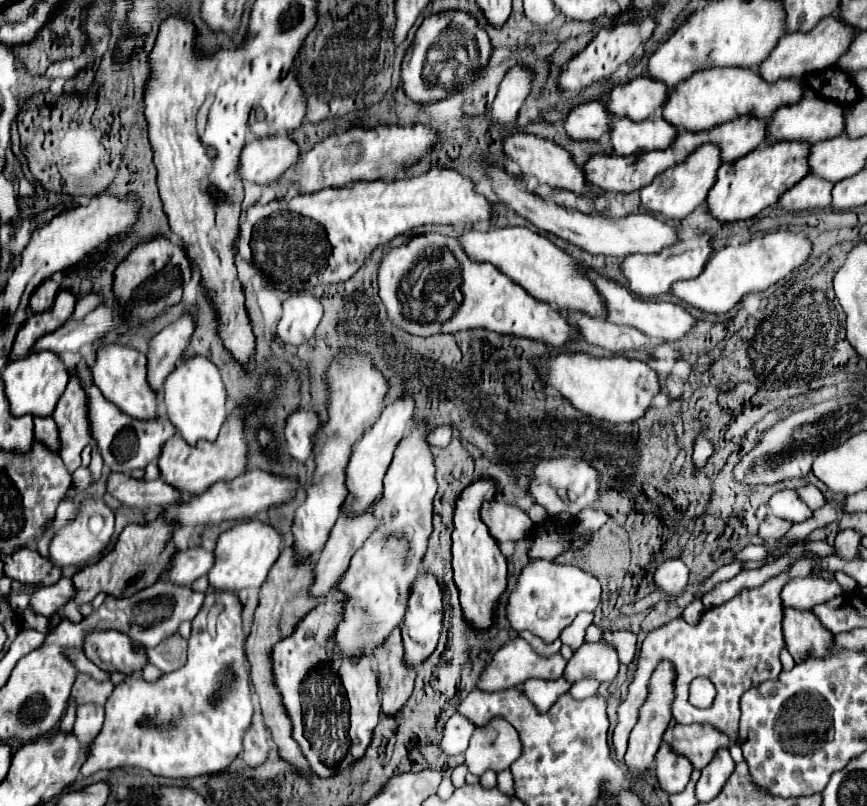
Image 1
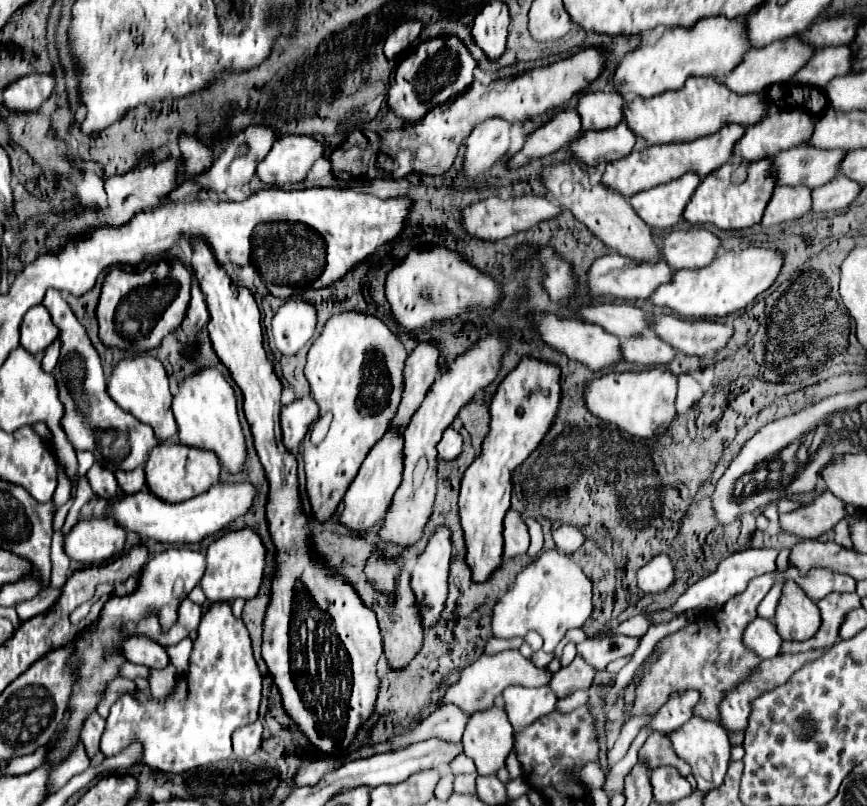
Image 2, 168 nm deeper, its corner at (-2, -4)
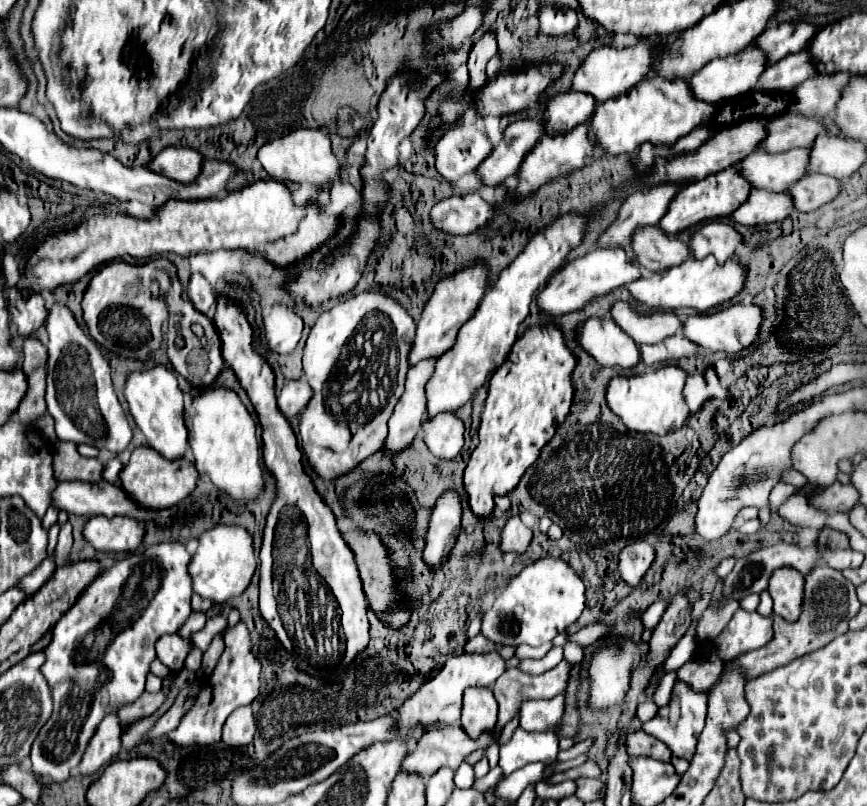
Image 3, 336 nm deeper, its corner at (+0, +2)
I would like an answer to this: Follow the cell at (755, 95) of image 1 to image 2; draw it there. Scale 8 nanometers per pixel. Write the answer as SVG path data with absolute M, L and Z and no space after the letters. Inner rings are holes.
M694 76L688 78L684 88L668 90L654 98L634 98L626 106L626 124L642 140L650 144L664 142L692 142L706 134L714 134L726 124L750 126L760 122L766 114L766 102L760 94L734 94L726 90L722 82L714 76Z

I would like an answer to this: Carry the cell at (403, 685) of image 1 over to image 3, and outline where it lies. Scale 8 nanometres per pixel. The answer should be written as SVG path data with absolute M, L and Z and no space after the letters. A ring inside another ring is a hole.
M346 530L342 534L344 534L344 540L348 542L348 546L352 548L354 556L356 556L356 564L358 564L360 578L362 578L362 584L364 584L364 594L368 598L368 604L376 612L376 616L384 616L384 620L392 628L404 626L408 622L410 614L408 614L408 608L400 606L400 596L396 594L396 578L392 574L392 566L388 562L388 552L382 546L380 538L374 532L364 534L360 530Z

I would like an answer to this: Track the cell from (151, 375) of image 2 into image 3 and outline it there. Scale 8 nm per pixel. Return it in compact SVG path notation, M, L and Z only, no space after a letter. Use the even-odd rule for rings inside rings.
M154 366L150 370L132 374L126 382L124 396L136 420L136 426L142 430L142 434L154 450L158 450L168 460L186 456L188 430L184 424L184 396L178 388L176 376L170 370L166 370L164 366Z

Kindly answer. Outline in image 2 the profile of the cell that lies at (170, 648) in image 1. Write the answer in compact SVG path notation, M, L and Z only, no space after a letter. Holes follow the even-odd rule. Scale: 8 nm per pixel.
M184 638L180 644L166 648L166 654L170 654L170 664L178 670L180 676L184 676L188 672L190 652L192 652L192 640L190 638Z

